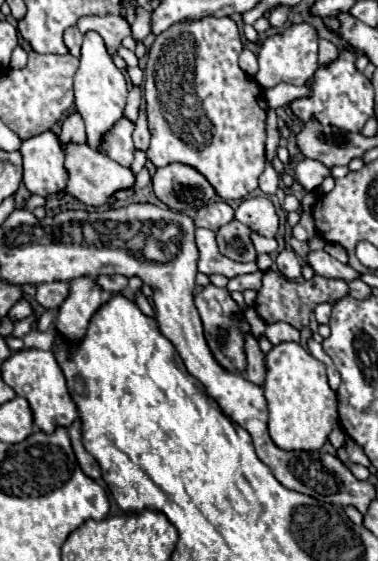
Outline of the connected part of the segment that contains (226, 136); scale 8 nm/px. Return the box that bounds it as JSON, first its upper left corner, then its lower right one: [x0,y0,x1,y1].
[144,17,266,201]

